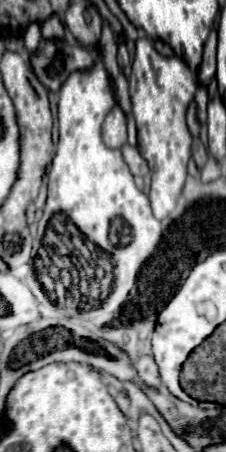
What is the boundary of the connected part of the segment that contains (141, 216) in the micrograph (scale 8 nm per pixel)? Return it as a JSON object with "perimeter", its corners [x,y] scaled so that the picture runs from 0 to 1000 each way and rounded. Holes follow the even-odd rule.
{"perimeter":[[[425,139],[407,157],[319,162],[274,188],[257,228],[265,312],[248,321],[248,343],[212,383],[212,440],[168,511],[168,520],[186,520],[230,476],[283,471],[301,485],[319,485],[319,493],[336,493],[336,502],[354,502],[381,529],[434,538],[434,546],[487,564],[504,586],[504,635],[496,653],[478,653],[478,670],[460,670],[460,684],[522,684],[549,675],[602,626],[628,582],[690,555],[717,524],[717,502],[708,489],[673,476],[655,431],[602,414],[540,338],[478,330],[451,316],[442,277],[460,254],[504,232],[504,197],[451,139]],[[513,485],[540,485],[575,507],[566,542],[513,542],[487,529],[487,502]]]}

